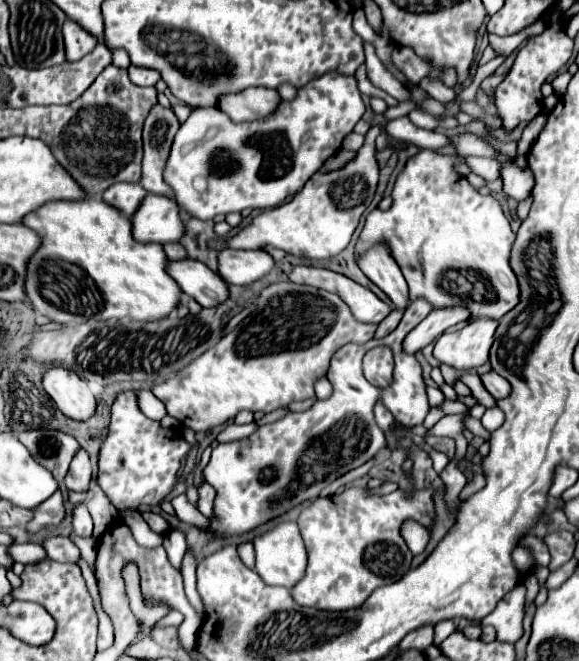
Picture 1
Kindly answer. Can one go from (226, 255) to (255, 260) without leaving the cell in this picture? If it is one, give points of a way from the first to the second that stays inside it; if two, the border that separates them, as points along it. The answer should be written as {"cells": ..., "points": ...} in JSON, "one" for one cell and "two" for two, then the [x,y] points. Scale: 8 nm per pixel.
{"cells":"one","points":[[241,255]]}

